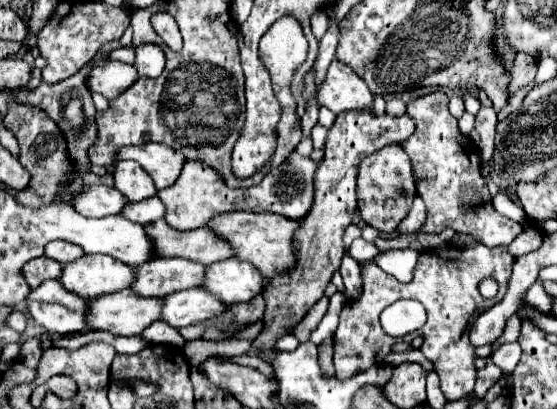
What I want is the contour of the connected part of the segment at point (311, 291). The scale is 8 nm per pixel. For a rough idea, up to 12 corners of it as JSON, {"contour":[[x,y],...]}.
{"contour":[[339,114],[297,230],[295,270],[271,280],[251,348],[275,342],[323,298],[345,254],[363,158],[401,144],[409,116]]}

